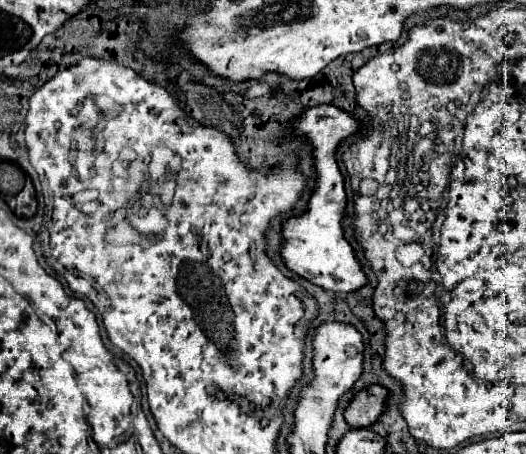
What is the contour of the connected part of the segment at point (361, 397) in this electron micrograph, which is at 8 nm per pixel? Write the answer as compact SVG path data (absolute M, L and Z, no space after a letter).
M370 385L358 391L348 407L344 409L344 419L350 427L370 427L378 415L384 411L384 399L388 391L380 385Z

